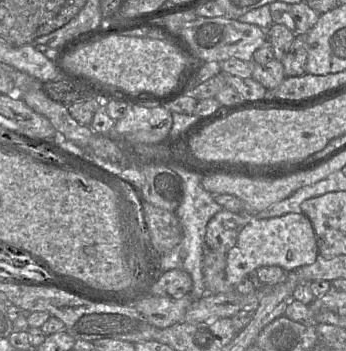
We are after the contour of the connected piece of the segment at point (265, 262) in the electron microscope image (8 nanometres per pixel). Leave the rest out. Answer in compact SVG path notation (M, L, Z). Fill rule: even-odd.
M287 213L273 218L251 219L240 231L236 245L226 254L226 277L230 284L235 287L251 272L262 266L279 266L286 272L313 264L318 255L317 238L310 219L303 213Z

